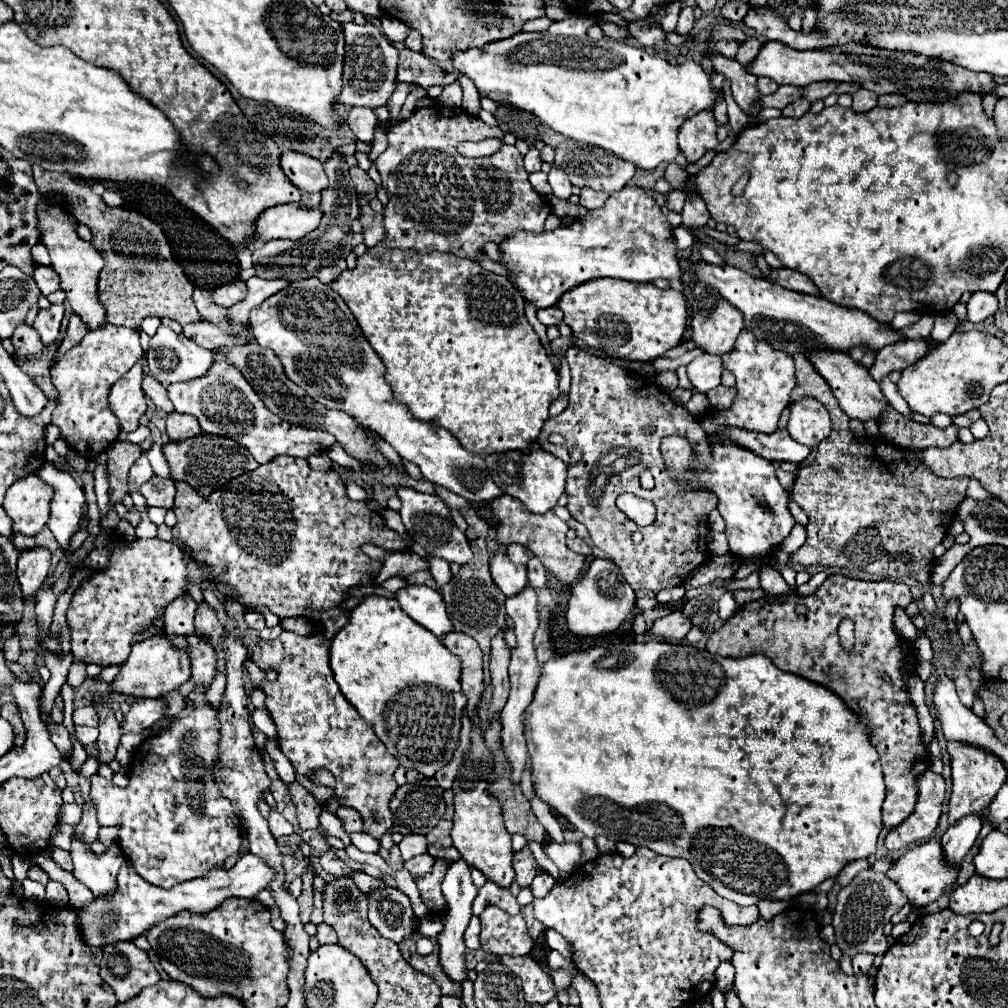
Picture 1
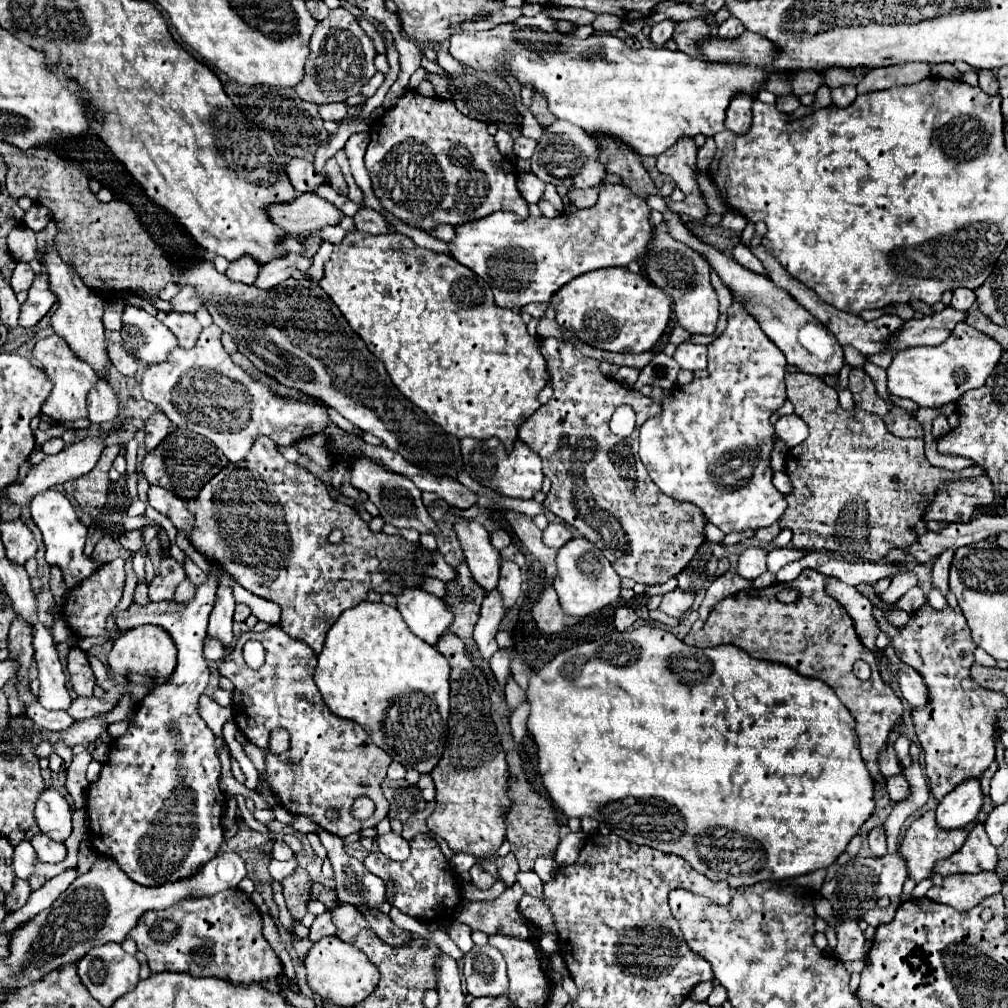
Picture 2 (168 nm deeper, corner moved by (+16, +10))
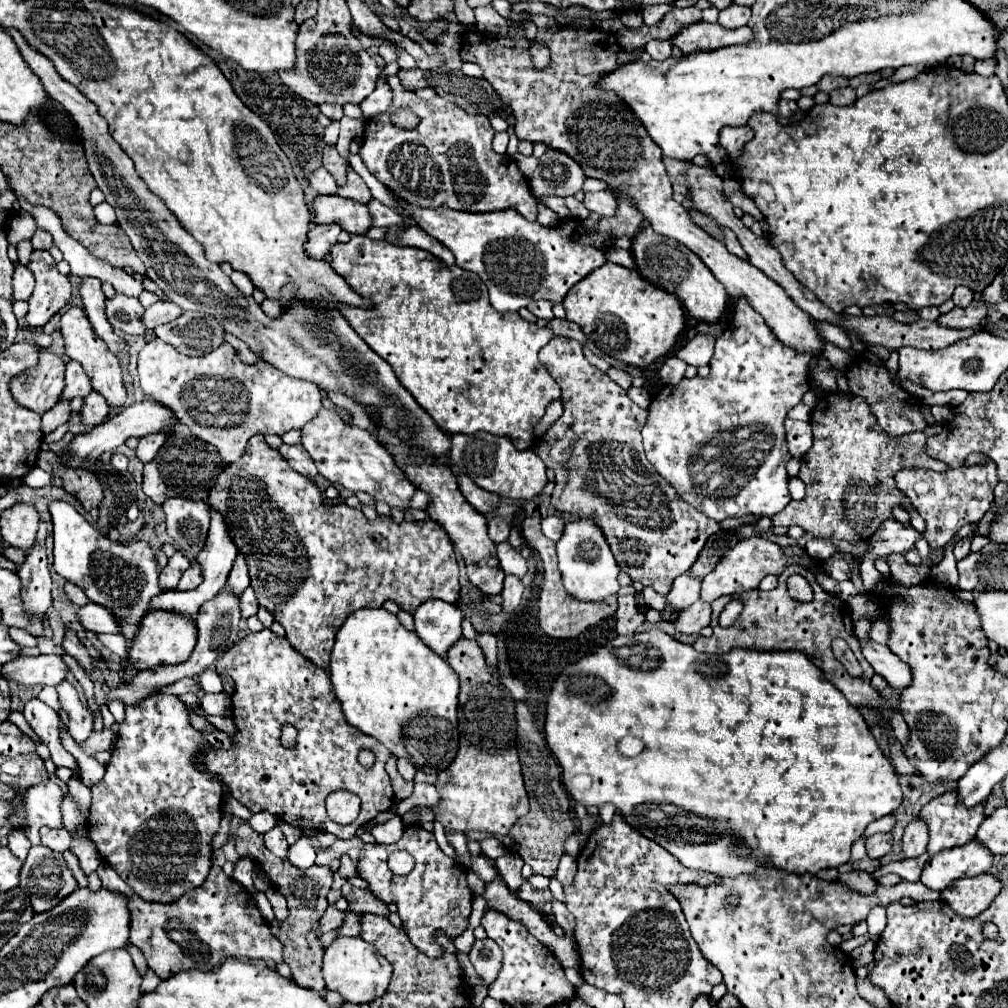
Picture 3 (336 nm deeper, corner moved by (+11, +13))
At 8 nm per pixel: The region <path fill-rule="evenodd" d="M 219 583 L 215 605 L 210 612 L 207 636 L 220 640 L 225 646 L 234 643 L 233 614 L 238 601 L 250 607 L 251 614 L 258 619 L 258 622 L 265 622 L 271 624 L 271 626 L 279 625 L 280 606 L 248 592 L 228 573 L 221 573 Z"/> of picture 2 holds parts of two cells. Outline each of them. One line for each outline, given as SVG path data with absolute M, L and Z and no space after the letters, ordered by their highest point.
M221 573L219 583L231 584L235 600L248 605L251 614L258 619L258 622L265 622L271 624L271 626L279 625L279 617L281 614L280 606L276 606L273 602L258 597L252 592L248 592L248 590L245 590L234 580L234 577L229 576L228 573Z
M220 584L216 594L215 605L207 627L207 636L216 638L225 646L234 643L233 640L233 614L237 604L231 584Z

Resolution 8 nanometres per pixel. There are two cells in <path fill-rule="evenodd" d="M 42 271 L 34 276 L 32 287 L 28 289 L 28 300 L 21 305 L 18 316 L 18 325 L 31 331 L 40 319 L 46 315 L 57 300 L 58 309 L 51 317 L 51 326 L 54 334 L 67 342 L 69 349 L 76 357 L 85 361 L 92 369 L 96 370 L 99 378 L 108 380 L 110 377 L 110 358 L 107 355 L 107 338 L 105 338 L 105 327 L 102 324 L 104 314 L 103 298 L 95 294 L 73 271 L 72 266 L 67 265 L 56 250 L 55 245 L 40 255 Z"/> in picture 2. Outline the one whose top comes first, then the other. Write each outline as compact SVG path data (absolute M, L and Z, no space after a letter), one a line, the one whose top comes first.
M55 245L40 255L41 262L44 263L49 273L49 284L51 290L56 294L58 309L54 311L51 317L51 326L54 334L67 342L69 349L76 357L85 361L92 369L96 370L99 378L108 380L110 377L110 358L107 355L107 338L105 338L105 327L102 324L102 315L104 314L103 298L95 294L89 287L84 285L83 281L73 271L72 266L67 265L56 250Z
M42 262L42 271L34 276L32 287L28 289L28 300L21 305L18 325L31 331L40 319L46 315L57 300L49 284L49 273Z

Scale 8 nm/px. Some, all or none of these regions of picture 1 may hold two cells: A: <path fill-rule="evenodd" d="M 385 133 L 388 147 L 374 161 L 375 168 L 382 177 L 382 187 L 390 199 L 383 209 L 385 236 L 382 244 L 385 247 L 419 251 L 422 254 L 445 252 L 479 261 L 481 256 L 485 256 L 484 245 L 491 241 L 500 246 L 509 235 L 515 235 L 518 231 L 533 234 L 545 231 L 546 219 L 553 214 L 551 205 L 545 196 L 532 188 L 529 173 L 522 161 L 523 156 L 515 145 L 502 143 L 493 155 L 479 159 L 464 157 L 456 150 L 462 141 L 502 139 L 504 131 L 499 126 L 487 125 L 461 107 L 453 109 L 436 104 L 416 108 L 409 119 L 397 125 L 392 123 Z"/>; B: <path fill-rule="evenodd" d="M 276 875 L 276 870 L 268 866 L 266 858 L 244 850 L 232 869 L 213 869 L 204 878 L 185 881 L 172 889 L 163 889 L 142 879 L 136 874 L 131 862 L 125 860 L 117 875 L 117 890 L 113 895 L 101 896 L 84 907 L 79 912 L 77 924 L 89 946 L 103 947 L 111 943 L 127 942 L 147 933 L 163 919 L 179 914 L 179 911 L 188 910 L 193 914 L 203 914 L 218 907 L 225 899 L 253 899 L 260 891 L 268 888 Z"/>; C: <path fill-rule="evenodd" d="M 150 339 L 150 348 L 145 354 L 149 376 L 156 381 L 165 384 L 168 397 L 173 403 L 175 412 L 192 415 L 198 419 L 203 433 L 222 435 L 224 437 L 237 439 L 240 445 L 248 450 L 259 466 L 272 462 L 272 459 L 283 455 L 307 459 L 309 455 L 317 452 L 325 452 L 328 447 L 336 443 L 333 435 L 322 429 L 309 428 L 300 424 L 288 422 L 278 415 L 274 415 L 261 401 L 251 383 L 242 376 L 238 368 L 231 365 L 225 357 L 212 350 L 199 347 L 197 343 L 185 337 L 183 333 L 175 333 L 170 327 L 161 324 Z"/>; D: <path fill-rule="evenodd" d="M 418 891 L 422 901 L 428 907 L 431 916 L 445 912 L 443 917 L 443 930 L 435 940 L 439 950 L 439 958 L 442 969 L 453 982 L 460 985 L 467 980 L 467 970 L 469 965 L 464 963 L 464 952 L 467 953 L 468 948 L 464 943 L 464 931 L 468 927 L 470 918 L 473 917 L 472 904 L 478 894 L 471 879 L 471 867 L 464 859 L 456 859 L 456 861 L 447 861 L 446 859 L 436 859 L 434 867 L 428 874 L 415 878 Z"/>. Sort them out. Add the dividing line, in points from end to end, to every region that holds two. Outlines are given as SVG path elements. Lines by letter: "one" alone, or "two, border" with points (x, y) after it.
A: one
B: one
C: two, border (216, 353), (212, 359), (212, 366), (203, 375), (189, 380), (171, 382), (166, 385)
D: two, border (448, 861), (440, 884), (446, 903), (445, 911)

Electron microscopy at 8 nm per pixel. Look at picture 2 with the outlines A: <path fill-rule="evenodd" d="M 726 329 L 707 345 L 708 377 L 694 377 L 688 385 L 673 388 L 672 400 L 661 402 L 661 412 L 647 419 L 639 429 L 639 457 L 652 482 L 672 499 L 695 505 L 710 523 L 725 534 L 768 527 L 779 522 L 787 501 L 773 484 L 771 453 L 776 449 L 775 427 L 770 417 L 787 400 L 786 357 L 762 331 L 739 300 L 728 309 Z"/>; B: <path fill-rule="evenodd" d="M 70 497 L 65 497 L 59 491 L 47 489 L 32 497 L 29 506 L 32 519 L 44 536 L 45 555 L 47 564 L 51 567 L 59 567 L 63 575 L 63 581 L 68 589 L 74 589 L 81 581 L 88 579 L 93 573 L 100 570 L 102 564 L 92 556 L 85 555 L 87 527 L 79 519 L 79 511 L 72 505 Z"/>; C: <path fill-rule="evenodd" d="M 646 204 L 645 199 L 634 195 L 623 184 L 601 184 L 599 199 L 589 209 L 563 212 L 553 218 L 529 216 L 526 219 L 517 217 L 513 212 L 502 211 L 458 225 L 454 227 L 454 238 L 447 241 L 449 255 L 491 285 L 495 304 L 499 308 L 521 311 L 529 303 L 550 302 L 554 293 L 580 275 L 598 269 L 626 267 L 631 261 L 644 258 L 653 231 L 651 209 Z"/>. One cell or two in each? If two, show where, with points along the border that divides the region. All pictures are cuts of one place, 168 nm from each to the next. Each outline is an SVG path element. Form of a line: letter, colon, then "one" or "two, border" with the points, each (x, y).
A: one
B: one
C: one

